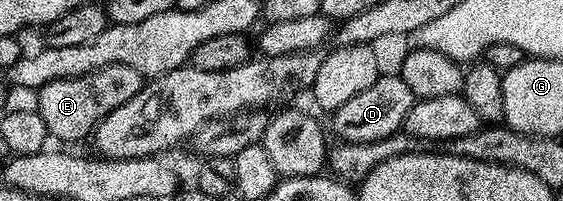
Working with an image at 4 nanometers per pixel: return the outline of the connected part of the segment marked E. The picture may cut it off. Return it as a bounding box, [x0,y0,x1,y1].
[35,64,143,140]

